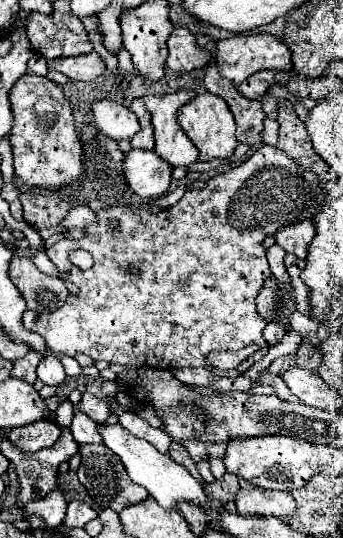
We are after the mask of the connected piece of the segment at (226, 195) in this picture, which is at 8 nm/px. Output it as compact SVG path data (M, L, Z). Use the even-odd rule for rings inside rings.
M215 59L209 61L207 65L207 75L205 75L205 89L221 99L227 101L233 117L235 117L235 123L237 123L237 131L235 131L235 139L237 143L247 143L249 147L259 147L245 163L241 163L239 167L231 169L229 173L223 173L223 175L217 175L213 179L207 181L207 185L199 191L187 191L179 203L175 203L173 207L169 209L163 209L159 213L151 213L147 203L129 203L129 205L109 205L107 209L99 209L95 211L95 217L97 221L91 223L91 225L85 225L85 237L83 239L73 239L73 241L57 241L53 247L47 247L45 253L49 255L51 261L55 261L55 265L59 267L61 275L65 281L71 281L79 287L79 295L69 295L65 305L53 313L47 313L47 315L37 315L33 311L25 311L23 313L23 327L27 331L33 331L33 333L39 333L47 347L57 353L57 355L67 355L67 357L75 357L77 353L85 353L89 357L93 357L95 361L109 361L109 363L119 363L119 365L127 365L127 367L151 367L151 369L183 369L183 367L207 367L207 361L205 357L211 353L211 351L237 351L237 349L243 349L247 347L249 343L257 343L261 345L261 351L257 351L257 355L249 357L247 361L243 361L239 367L235 369L229 369L229 371L219 371L215 369L215 375L221 375L221 377L237 377L241 375L241 371L249 369L255 361L259 361L265 353L267 353L267 341L263 339L263 329L265 329L265 319L259 317L257 309L255 309L255 297L257 293L261 291L261 287L265 285L267 277L271 275L271 269L269 269L269 263L267 263L267 249L263 247L263 241L269 237L269 235L275 235L279 227L285 227L285 225L291 225L291 223L297 223L297 221L303 221L303 219L311 219L317 215L317 211L323 207L323 193L319 189L319 179L315 173L307 171L307 169L301 169L295 161L291 161L289 157L285 157L285 153L281 153L277 147L271 147L271 145L263 145L263 139L261 139L261 131L263 131L263 119L265 119L265 113L261 109L261 101L259 99L245 99L231 81L227 81L225 77L221 77L217 73L217 65L215 65ZM109 219L117 219L119 221L119 229L117 231L111 231L109 229ZM73 249L85 249L93 255L93 267L89 271L81 271L77 269L75 265L69 263L67 259L67 253L73 251ZM121 265L135 265L139 269L139 275L121 275Z

